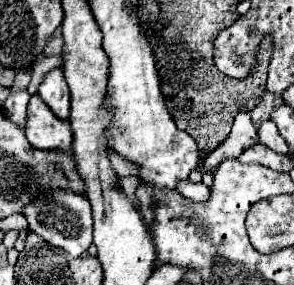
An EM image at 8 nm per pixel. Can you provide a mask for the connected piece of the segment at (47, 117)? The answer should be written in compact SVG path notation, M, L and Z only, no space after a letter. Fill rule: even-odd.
M32 96L28 104L26 138L38 150L72 150L70 122L58 120L38 96Z

